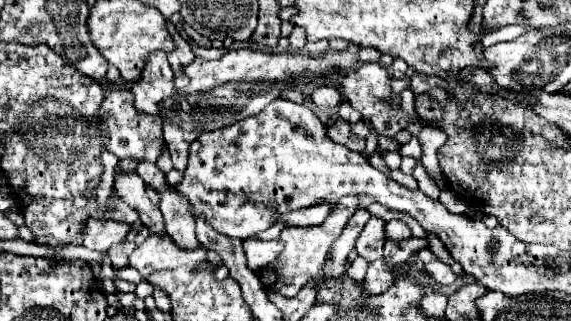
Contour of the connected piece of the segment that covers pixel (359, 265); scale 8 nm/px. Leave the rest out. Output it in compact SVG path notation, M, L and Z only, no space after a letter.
M357 256L347 269L346 274L354 278L358 284L362 284L368 269L369 263L362 257Z

